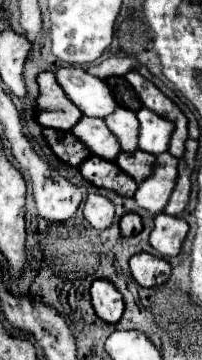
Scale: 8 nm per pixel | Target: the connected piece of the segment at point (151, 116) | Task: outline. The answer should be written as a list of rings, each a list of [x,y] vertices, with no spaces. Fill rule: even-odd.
[[[145,107],[137,111],[137,119],[139,119],[139,149],[155,155],[167,151],[173,125]]]

